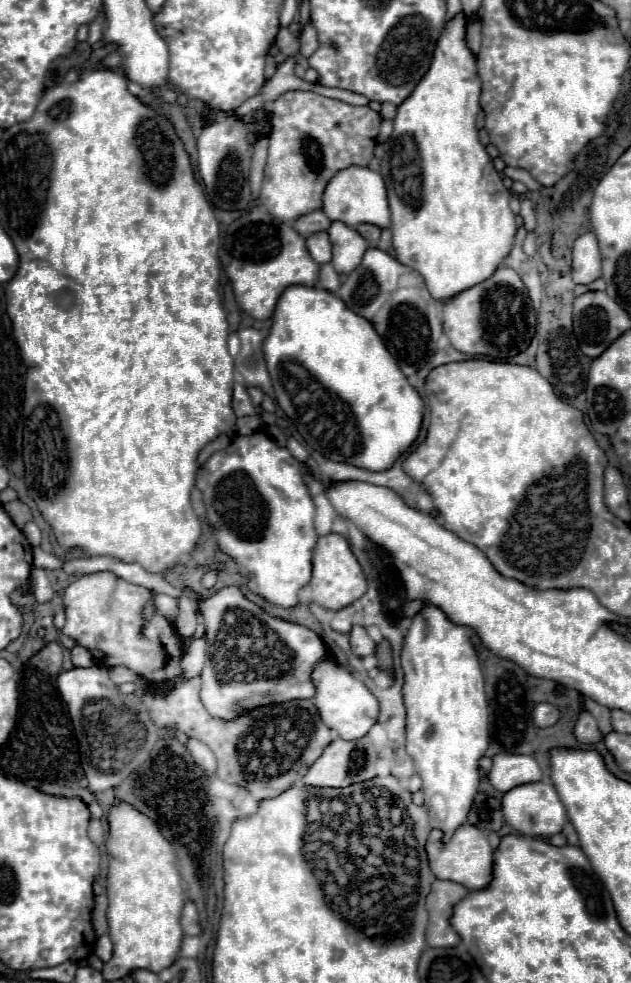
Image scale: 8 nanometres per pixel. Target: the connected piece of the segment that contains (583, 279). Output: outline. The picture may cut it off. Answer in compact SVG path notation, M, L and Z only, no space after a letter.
M591 231L583 233L573 245L571 277L575 283L583 283L583 285L589 285L591 281L601 277L601 253L599 253L597 237Z

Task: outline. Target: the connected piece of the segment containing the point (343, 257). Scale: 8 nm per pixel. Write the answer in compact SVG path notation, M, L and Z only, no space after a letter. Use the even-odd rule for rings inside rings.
M333 221L329 227L329 237L333 241L333 261L331 265L339 275L351 273L363 259L369 243L351 227L341 221Z

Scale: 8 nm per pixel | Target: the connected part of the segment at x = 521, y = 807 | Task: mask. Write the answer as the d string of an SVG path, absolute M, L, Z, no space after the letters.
M537 781L533 785L521 785L521 789L513 789L513 793L505 793L503 797L503 817L505 821L527 837L551 837L561 833L567 815L557 791L549 781Z

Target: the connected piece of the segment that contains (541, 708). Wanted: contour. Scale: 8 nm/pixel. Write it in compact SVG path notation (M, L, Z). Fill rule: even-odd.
M539 703L533 711L533 719L539 727L551 727L559 721L559 717L561 717L561 711L551 703Z

